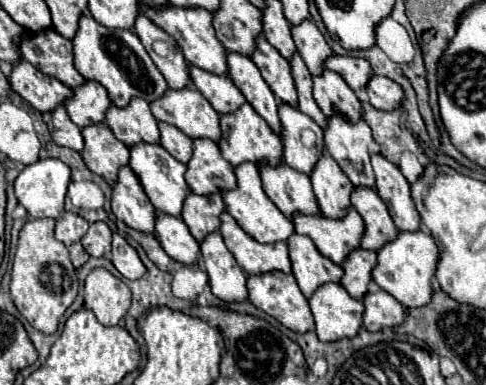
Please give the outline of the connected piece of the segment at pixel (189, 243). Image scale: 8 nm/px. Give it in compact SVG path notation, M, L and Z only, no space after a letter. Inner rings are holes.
M157 213L155 235L171 259L183 265L197 265L197 257L201 253L199 243L187 231L187 225L183 223L181 217Z

